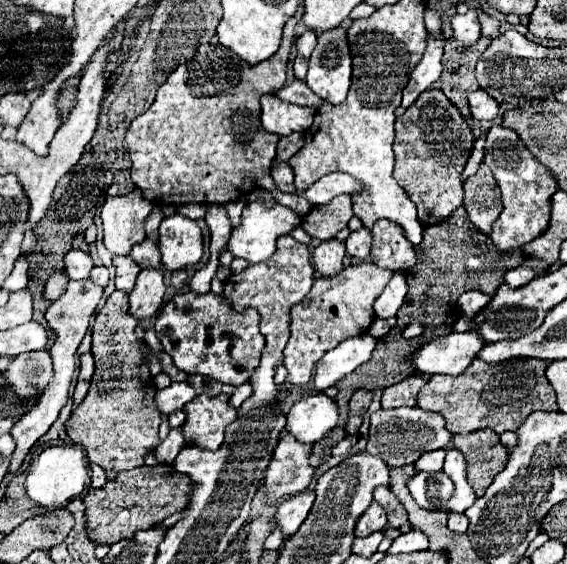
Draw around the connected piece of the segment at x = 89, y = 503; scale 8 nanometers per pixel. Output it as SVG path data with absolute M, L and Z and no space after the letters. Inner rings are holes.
M172 465L136 467L110 479L102 489L90 489L84 495L86 505L86 533L96 545L114 545L120 539L134 537L134 533L150 529L166 517L186 509L192 483Z

